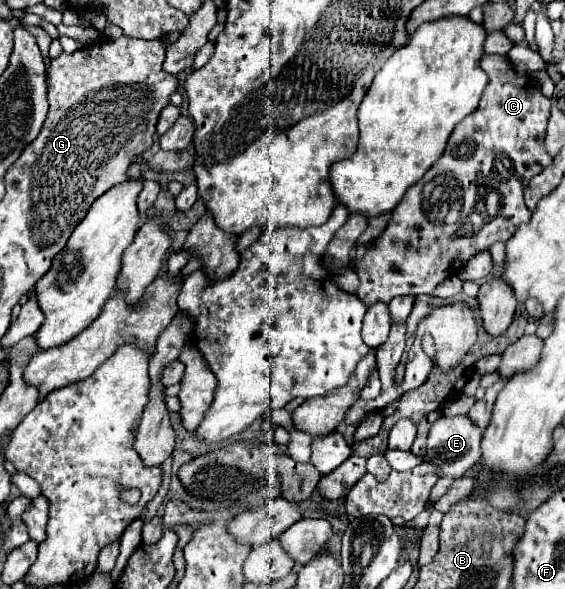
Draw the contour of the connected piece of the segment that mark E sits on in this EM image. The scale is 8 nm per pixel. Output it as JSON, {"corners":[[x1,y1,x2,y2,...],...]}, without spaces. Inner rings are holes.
{"corners":[[460,415,460,417,440,417,428,433,428,443,426,443,426,457,428,461,432,461,434,465,438,465,438,481,430,493,430,501,438,501,446,489,450,487,450,481,454,481,454,477,462,477,470,467,476,465,476,461,480,459,480,441,482,441,482,429,478,429,474,425,474,421,470,421,468,415]]}

